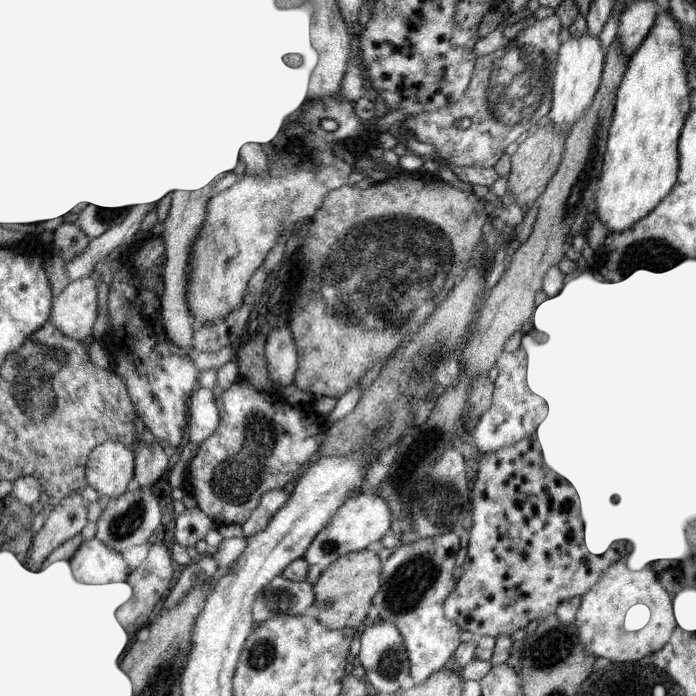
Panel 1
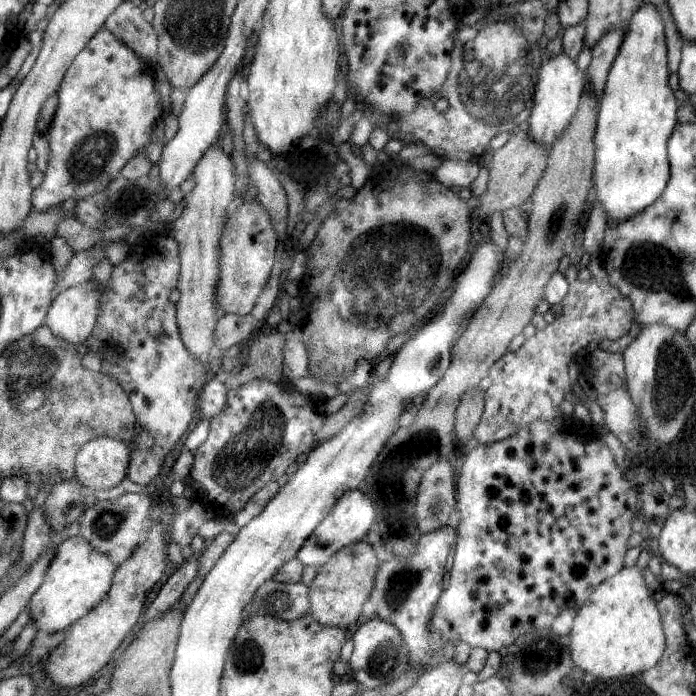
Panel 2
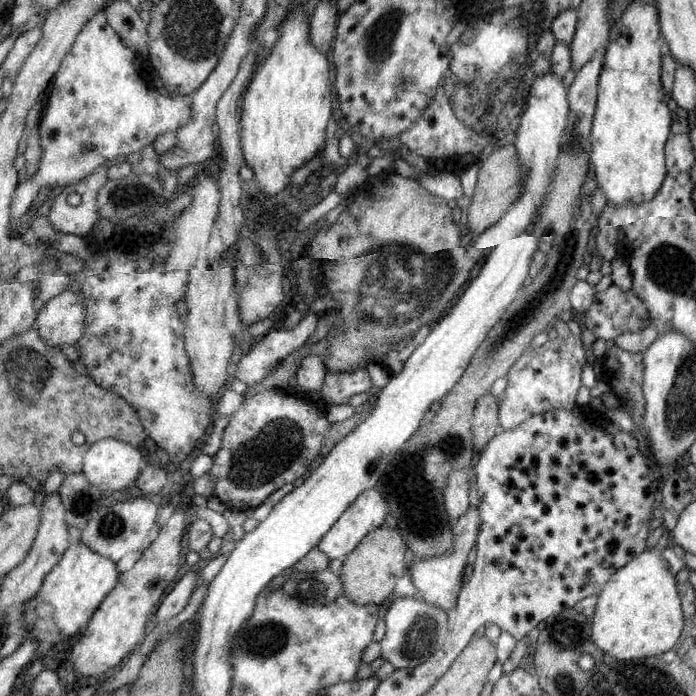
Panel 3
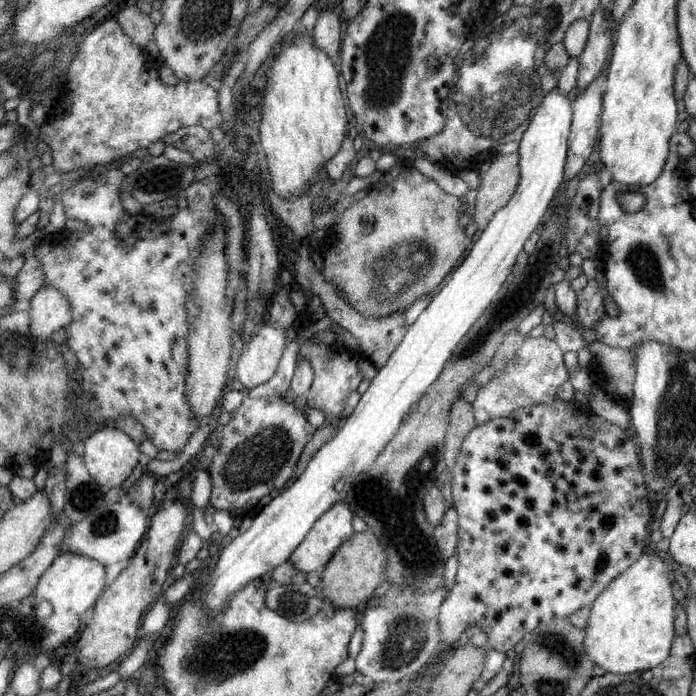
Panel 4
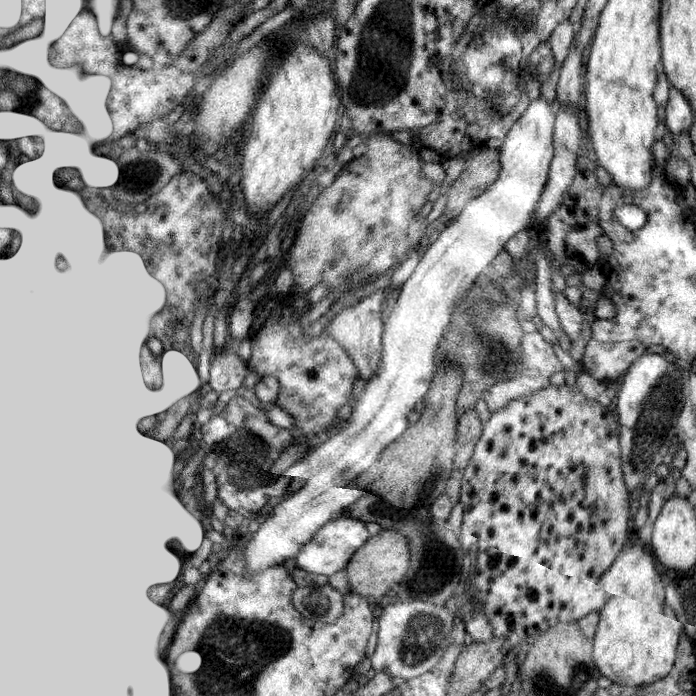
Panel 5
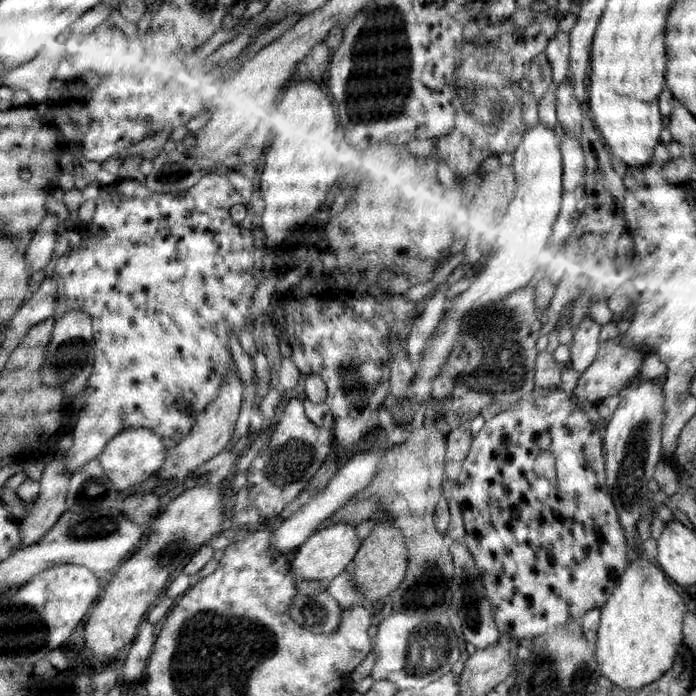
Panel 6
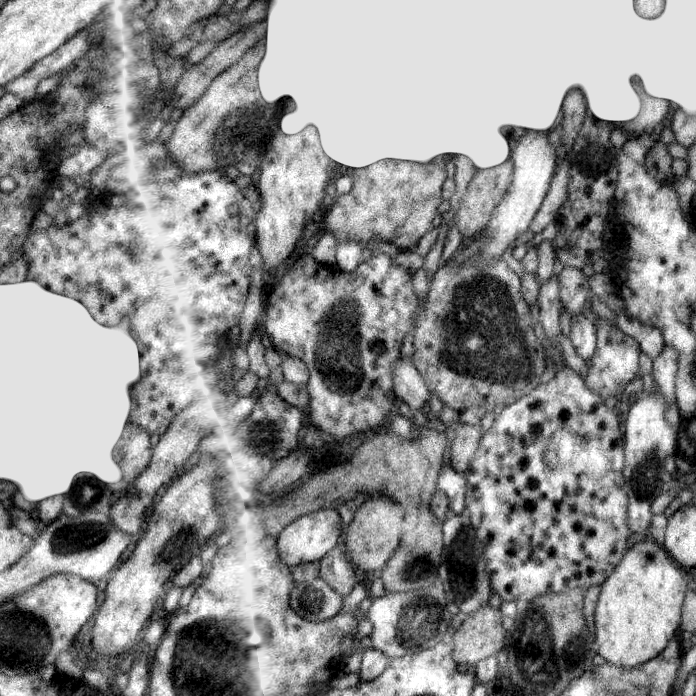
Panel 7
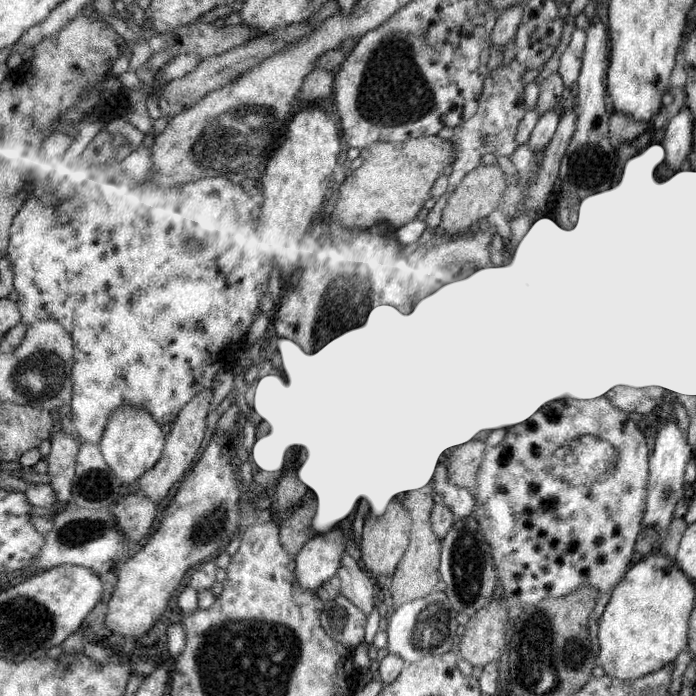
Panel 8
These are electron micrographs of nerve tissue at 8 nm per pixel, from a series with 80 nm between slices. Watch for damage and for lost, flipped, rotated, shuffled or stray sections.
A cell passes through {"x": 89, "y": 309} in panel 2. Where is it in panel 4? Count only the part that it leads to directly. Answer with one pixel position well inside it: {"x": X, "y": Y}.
{"x": 51, "y": 310}

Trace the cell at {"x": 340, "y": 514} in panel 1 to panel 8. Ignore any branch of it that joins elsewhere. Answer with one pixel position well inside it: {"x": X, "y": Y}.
{"x": 319, "y": 560}

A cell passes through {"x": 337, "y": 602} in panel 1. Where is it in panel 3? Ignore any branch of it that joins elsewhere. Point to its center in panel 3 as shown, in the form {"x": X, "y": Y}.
{"x": 367, "y": 577}

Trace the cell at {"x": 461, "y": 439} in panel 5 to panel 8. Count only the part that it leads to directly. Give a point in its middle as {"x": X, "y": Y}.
{"x": 464, "y": 461}

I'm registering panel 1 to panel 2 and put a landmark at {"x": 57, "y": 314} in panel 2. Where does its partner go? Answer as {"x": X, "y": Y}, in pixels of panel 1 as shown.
{"x": 52, "y": 315}

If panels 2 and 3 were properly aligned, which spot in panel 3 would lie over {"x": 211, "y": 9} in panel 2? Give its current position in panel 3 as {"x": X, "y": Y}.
{"x": 207, "y": 23}

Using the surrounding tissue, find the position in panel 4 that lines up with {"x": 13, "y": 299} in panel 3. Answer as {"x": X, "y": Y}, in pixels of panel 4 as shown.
{"x": 7, "y": 285}

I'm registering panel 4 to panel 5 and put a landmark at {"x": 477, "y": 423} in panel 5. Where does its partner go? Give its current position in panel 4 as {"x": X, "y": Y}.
{"x": 468, "y": 425}

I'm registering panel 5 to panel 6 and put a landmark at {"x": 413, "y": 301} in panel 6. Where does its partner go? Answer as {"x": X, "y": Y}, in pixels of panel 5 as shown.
{"x": 377, "y": 279}

